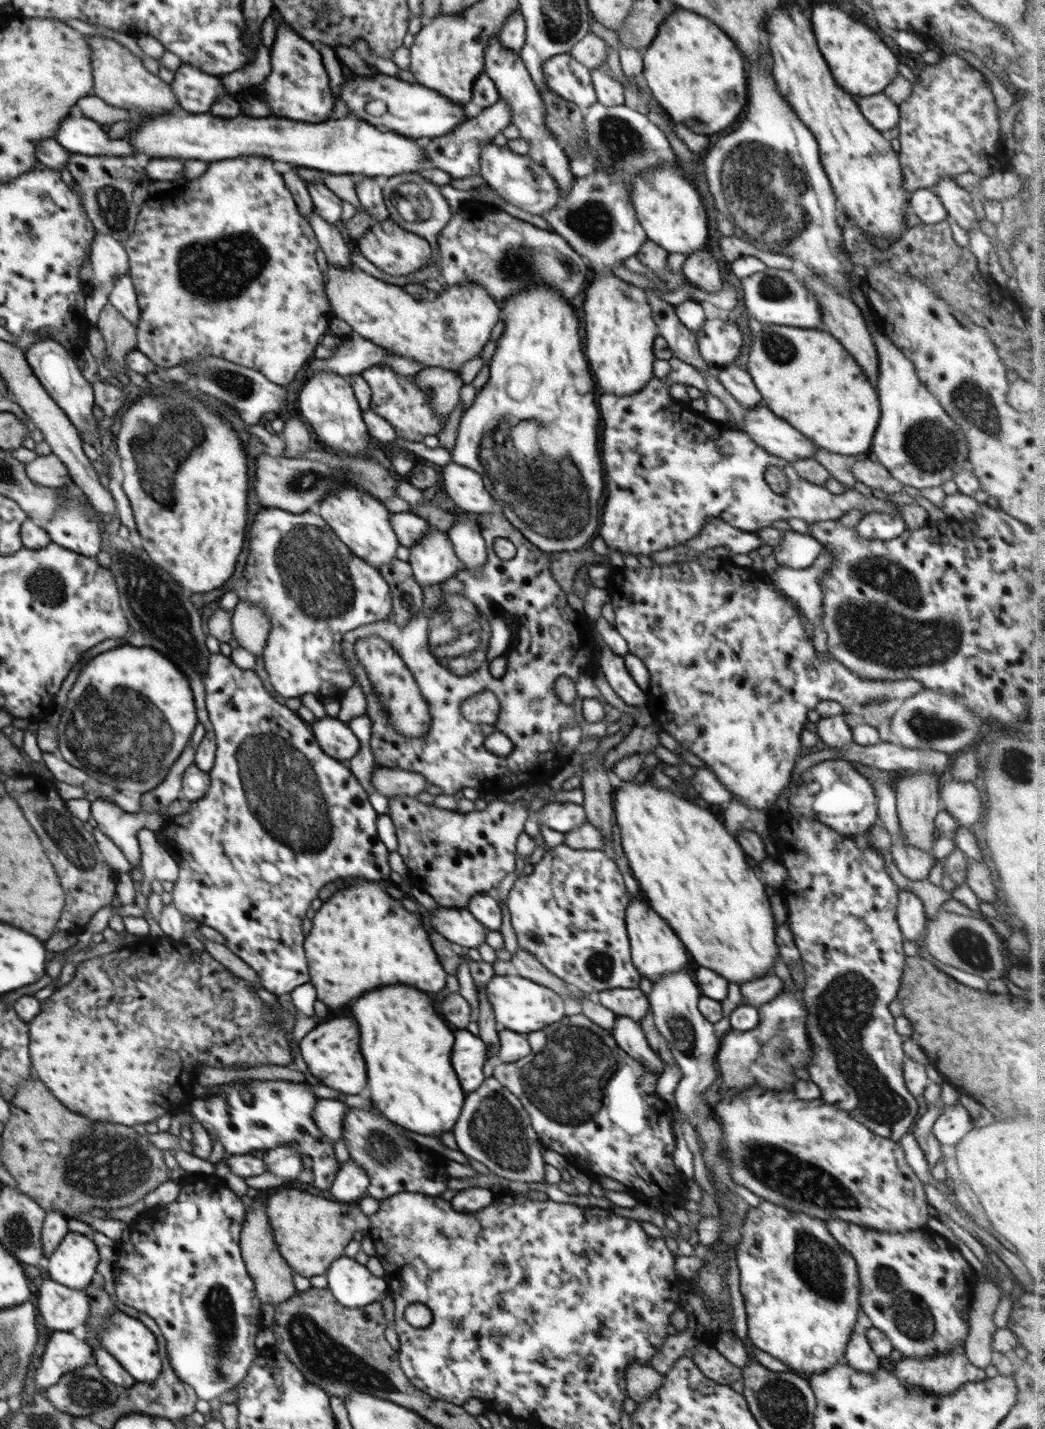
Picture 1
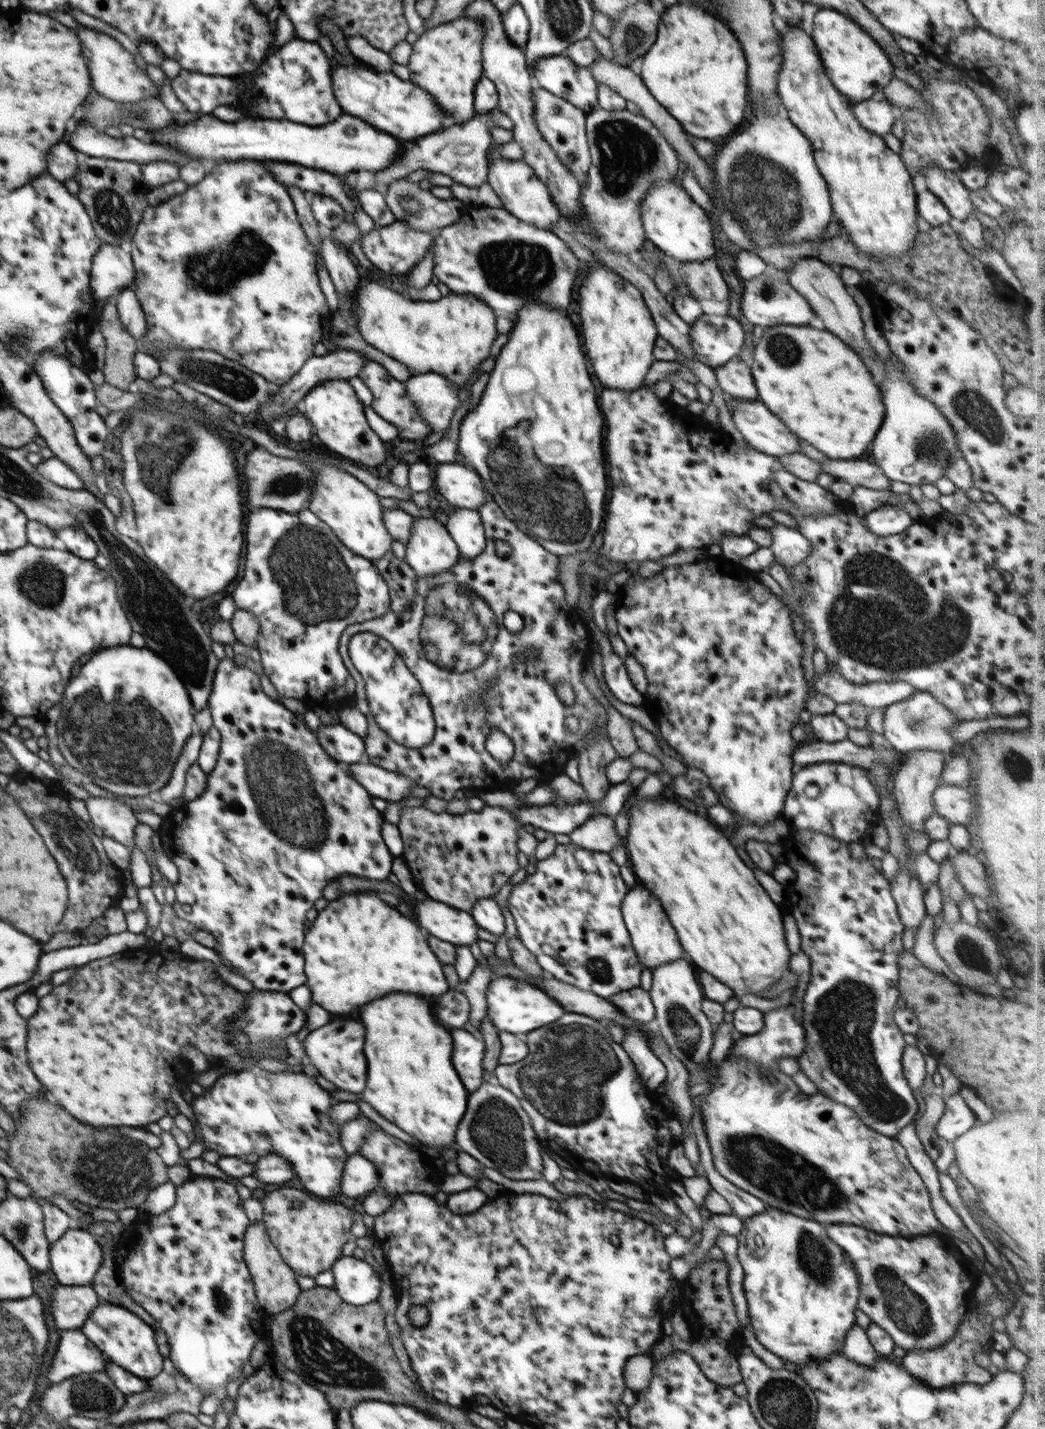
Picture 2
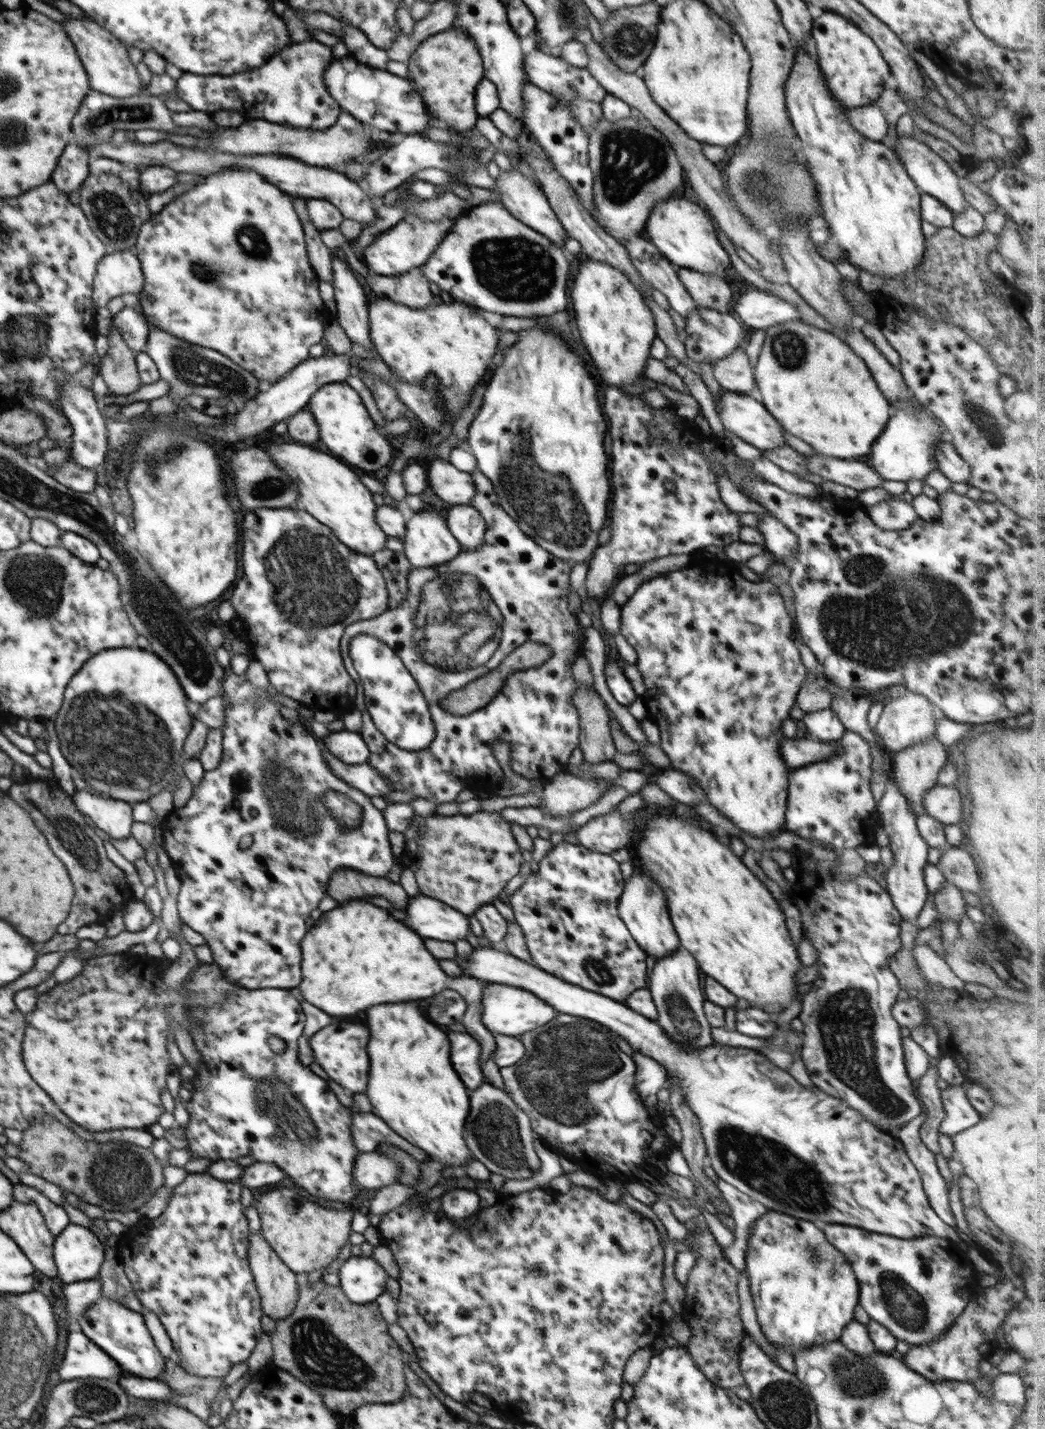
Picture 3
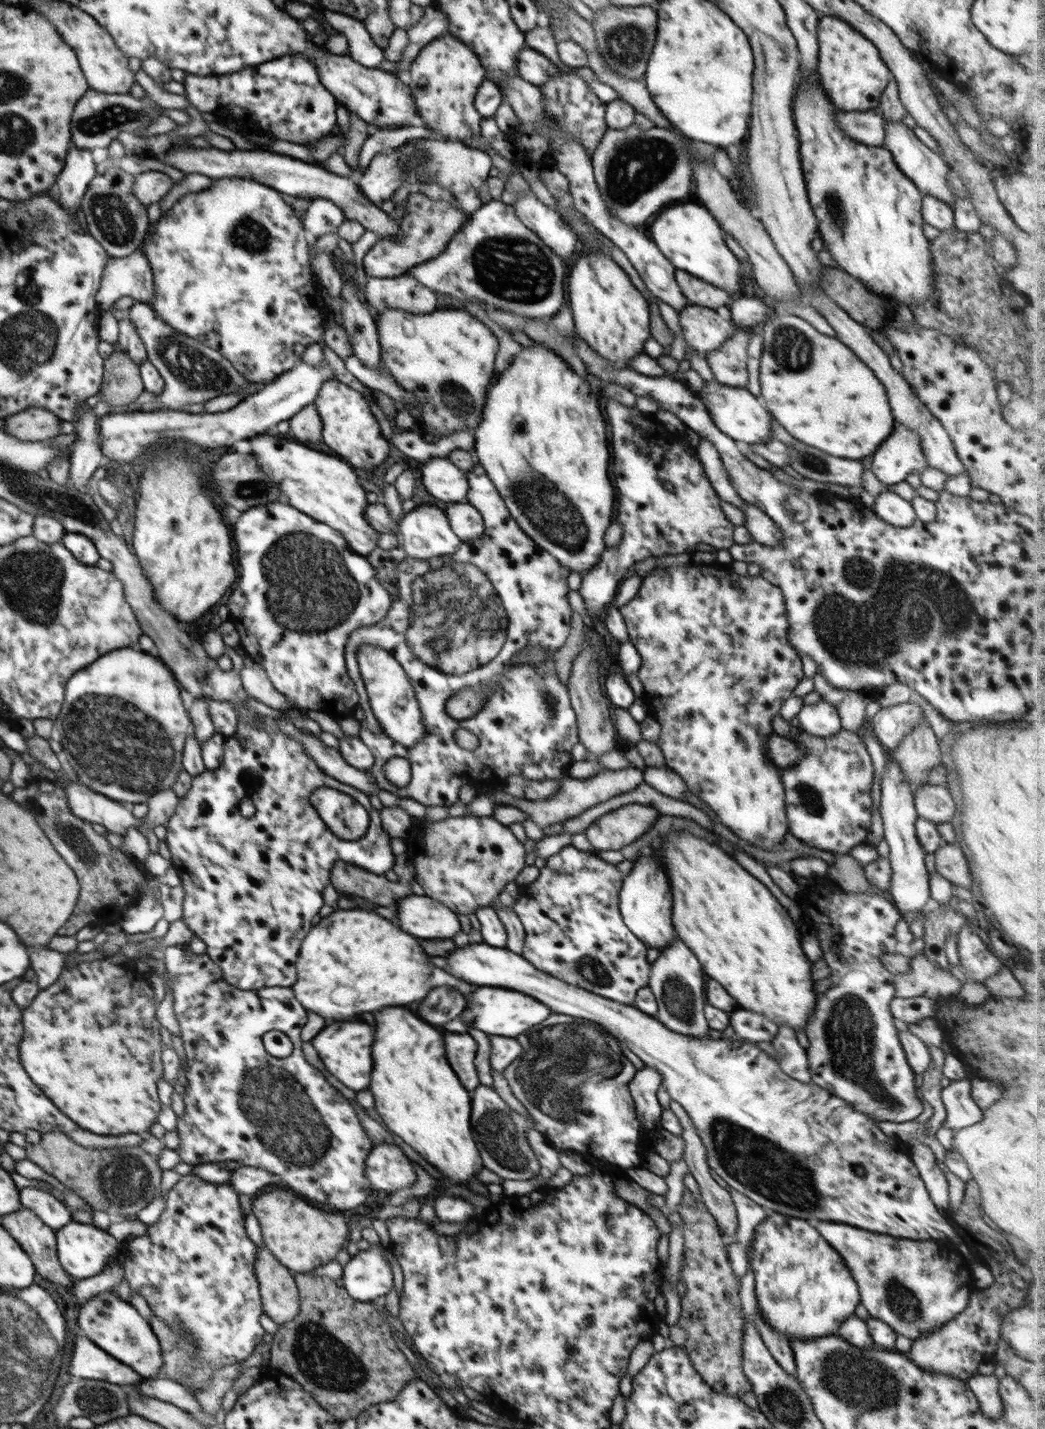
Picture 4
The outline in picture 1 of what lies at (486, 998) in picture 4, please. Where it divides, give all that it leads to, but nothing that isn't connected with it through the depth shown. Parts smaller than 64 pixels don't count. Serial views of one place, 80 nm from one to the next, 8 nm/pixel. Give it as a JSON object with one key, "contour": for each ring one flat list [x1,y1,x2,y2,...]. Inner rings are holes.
{"contour":[[495,975,485,985,485,988,495,1020,498,1020,505,1029,512,1030,512,1032,527,1035,564,1018,563,998,550,988,531,982,527,978]]}

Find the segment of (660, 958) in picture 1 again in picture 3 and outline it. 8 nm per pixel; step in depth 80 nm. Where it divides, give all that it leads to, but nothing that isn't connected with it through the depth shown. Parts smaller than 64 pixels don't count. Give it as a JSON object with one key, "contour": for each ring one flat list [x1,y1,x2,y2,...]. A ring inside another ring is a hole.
{"contour":[[636,867,633,875,625,880,622,894,619,896,619,917,647,956,654,956,658,960,674,953,681,946,669,915,665,892,640,868]]}

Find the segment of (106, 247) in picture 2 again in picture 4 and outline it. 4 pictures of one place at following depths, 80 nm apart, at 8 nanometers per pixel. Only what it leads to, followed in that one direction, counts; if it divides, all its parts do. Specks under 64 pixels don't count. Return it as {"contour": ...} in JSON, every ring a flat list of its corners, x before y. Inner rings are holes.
{"contour":[[136,250,124,258,109,259,112,262,108,260,104,267,95,297,101,311,112,310,113,304,125,296,146,304,152,301,156,295,154,275,142,250]]}

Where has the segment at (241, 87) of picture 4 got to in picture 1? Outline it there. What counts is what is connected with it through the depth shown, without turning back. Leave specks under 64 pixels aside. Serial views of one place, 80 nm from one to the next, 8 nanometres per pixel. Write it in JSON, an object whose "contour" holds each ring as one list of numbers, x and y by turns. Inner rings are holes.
{"contour":[[273,7,270,16,274,17,276,25,276,35,270,52,271,72,259,87,266,94,265,101,271,108,271,114,274,117,314,124,329,120,335,107,335,96,331,91,330,79,319,49,292,31,276,7],[183,62,180,65,180,68,178,68,174,74,174,79,170,85,174,94,177,96,179,107,183,113,208,113,217,98,225,96,227,93,230,94,224,88,221,77,206,74,204,71,187,62]]}

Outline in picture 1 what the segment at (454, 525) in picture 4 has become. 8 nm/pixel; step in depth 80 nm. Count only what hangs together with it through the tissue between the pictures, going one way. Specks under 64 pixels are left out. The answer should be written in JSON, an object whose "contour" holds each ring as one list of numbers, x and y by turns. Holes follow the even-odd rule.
{"contour":[[458,516,446,533,463,568,479,569,487,562,485,538,474,518]]}

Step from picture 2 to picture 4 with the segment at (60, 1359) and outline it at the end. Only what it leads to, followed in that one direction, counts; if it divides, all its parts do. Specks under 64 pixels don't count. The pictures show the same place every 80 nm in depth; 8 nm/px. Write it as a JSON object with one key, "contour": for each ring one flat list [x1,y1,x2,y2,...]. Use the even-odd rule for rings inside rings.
{"contour":[[81,1333,78,1334,73,1349,69,1369,72,1378,98,1379,122,1386,137,1384,144,1379]]}

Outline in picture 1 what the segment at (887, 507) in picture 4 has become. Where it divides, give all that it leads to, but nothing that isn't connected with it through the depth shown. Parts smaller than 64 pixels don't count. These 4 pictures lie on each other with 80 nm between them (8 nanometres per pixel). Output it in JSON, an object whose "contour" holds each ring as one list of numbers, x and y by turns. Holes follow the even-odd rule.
{"contour":[[869,512,864,514,855,529,860,537,887,541,900,536,907,528,902,515]]}

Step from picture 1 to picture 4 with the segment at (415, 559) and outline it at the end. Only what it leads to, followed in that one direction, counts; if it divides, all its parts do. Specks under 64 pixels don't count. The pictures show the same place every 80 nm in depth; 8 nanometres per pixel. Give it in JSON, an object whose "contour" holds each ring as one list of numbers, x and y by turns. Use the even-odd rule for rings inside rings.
{"contour":[[422,504,414,507,399,520,401,548,416,560,426,560,451,555,461,543,451,529,445,510]]}

